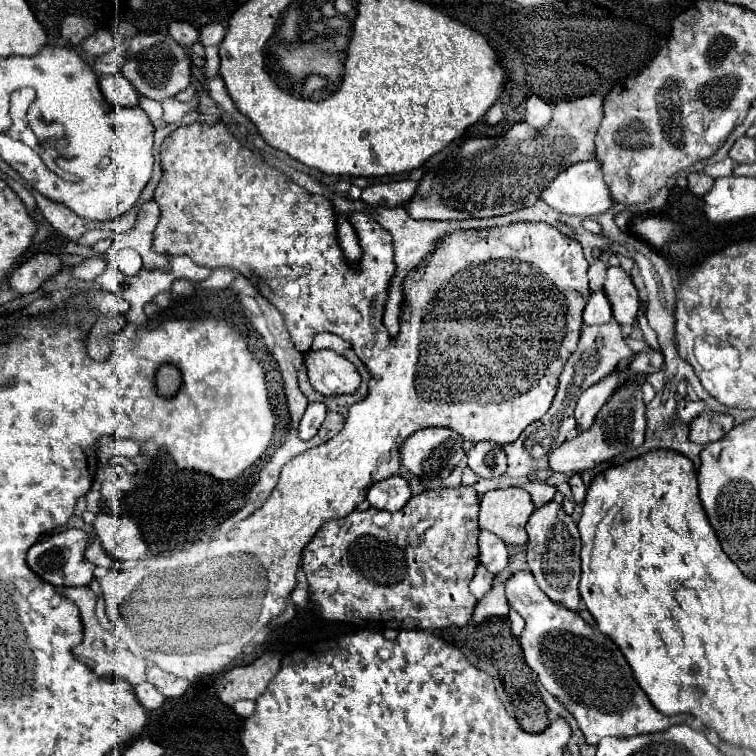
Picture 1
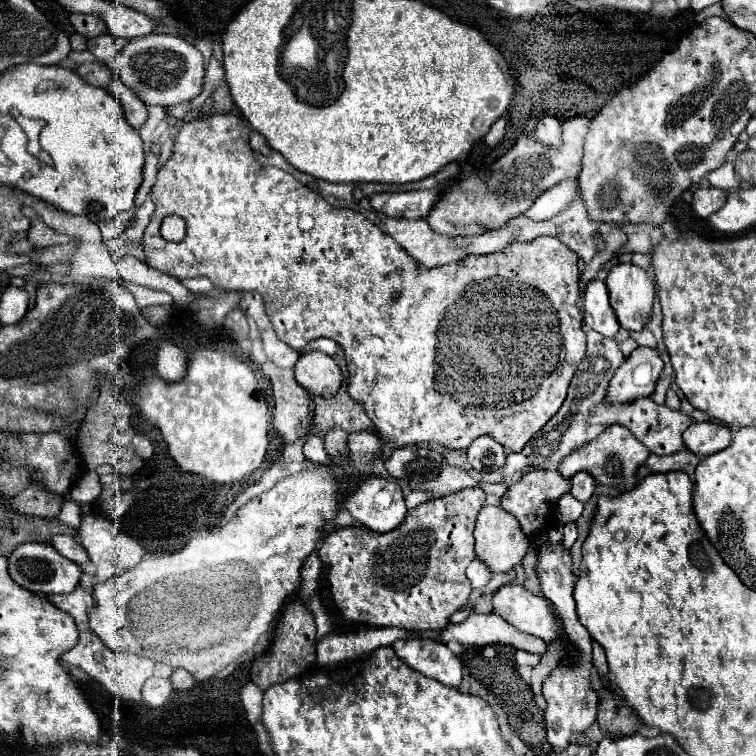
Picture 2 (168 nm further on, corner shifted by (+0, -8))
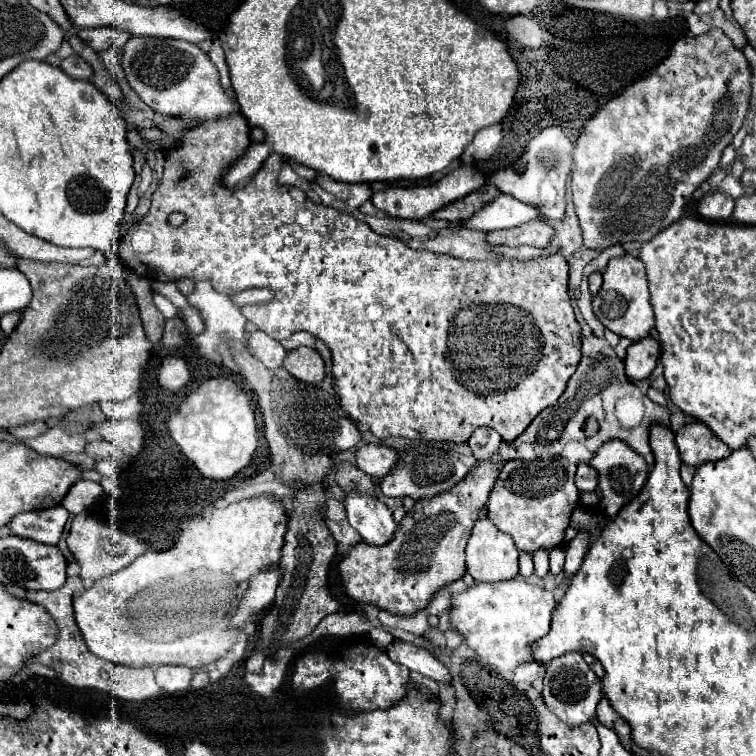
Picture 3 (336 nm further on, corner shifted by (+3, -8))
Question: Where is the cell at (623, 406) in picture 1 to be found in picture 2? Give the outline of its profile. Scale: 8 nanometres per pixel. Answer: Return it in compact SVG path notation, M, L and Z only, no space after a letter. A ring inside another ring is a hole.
M613 424L611 428L605 428L595 440L587 442L583 448L577 448L575 452L571 452L569 456L565 456L559 462L559 474L561 476L575 476L575 472L591 472L591 476L597 478L599 484L607 484L617 488L619 492L627 492L635 486L635 470L647 460L649 452L647 448L643 448L643 444L631 434L629 428L625 428L623 424Z

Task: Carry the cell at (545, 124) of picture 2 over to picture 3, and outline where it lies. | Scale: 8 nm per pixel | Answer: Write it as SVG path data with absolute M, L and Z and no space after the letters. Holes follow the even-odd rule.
M558 126L544 128L536 138L532 138L528 142L528 148L524 152L524 158L526 158L524 174L514 176L514 180L498 180L498 172L494 172L490 182L496 188L500 188L500 192L512 194L520 202L526 202L526 204L532 204L534 208L538 208L542 218L562 220L564 210L566 210L566 200L564 200L566 180L568 180L568 176L572 172L572 164L574 164L572 150L574 150L574 144L570 142L570 138L564 134L562 128L558 128Z

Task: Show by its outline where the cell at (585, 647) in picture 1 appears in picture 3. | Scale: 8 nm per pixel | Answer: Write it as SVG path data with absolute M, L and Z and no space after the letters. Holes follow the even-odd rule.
M506 580L500 584L476 582L472 588L452 594L450 624L466 644L482 656L484 664L509 681L516 666L526 662L530 646L549 632L554 606L556 602L552 592L524 580Z

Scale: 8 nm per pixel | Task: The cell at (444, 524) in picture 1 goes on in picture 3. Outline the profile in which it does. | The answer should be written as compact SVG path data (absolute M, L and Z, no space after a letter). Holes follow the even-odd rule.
M500 456L478 460L456 488L416 502L398 524L392 542L386 546L376 548L364 542L356 544L340 562L340 576L348 596L356 602L368 602L394 614L414 614L430 602L434 592L462 578L466 572L466 542L480 510L488 502L488 494L504 462L506 460Z

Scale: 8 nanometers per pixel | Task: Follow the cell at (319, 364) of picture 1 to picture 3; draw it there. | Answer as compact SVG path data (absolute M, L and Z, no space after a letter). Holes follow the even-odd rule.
M314 348L290 350L284 358L284 368L306 384L320 384L324 378L324 360Z

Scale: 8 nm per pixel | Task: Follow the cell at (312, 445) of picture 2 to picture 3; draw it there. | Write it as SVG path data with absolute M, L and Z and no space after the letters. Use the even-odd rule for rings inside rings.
M348 492L344 506L350 526L360 534L366 544L384 546L392 540L396 524L392 512L378 498L370 494Z

